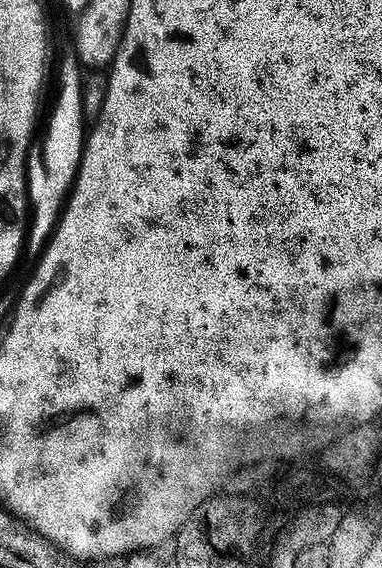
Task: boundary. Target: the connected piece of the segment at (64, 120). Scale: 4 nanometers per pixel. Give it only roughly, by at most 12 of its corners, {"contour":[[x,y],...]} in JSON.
{"contour":[[75,46],[58,67],[42,175],[28,169],[27,250],[41,252],[75,182],[86,140]]}

